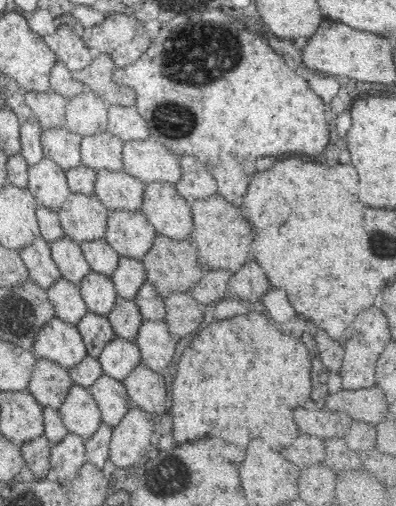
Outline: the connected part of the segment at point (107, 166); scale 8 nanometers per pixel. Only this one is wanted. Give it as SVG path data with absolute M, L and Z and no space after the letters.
M101 133L97 137L85 137L81 139L81 164L99 170L122 170L124 141L107 133Z

